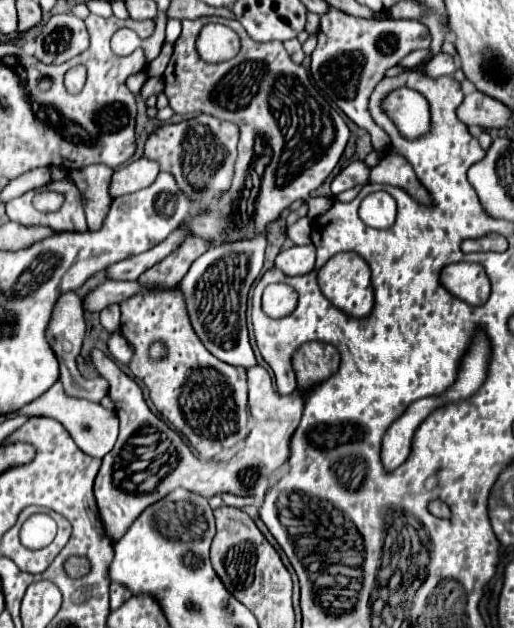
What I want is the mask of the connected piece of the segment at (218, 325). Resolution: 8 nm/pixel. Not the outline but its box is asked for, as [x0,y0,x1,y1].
[176,237,266,369]

